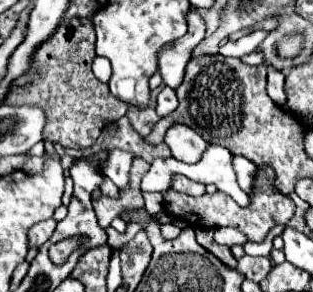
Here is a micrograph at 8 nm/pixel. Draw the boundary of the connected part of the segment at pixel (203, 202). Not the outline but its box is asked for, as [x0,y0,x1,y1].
[162,166,296,242]

